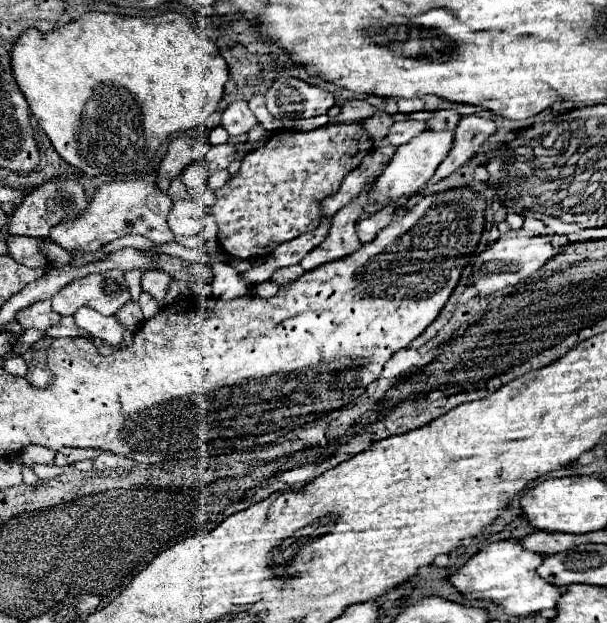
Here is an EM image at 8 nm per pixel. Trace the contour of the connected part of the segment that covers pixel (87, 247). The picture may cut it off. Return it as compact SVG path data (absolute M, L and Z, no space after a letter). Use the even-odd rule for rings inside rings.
M155 175L135 181L111 181L95 191L93 201L79 219L53 227L49 239L67 251L99 251L101 245L135 233L151 239L153 243L173 243L175 237L167 225L171 207L173 201L167 193L157 189Z

